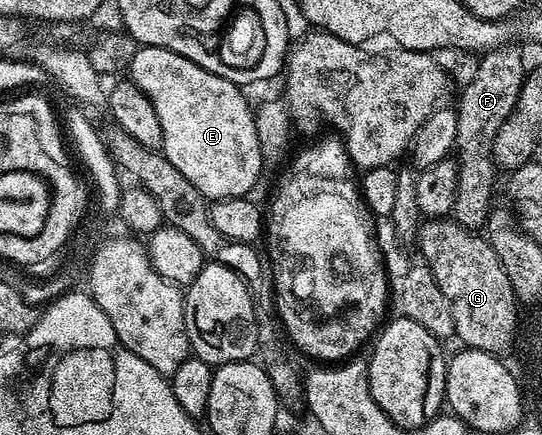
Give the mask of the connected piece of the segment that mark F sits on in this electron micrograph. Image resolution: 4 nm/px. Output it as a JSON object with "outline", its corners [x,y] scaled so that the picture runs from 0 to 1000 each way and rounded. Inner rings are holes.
{"outline":[[[943,97],[895,120],[841,234],[843,324],[838,361],[845,393],[832,497],[841,513],[873,531],[887,529],[899,515],[911,467],[911,416],[919,398],[906,361],[908,322],[923,287],[948,255],[970,175],[970,147],[958,108],[958,101]]]}

